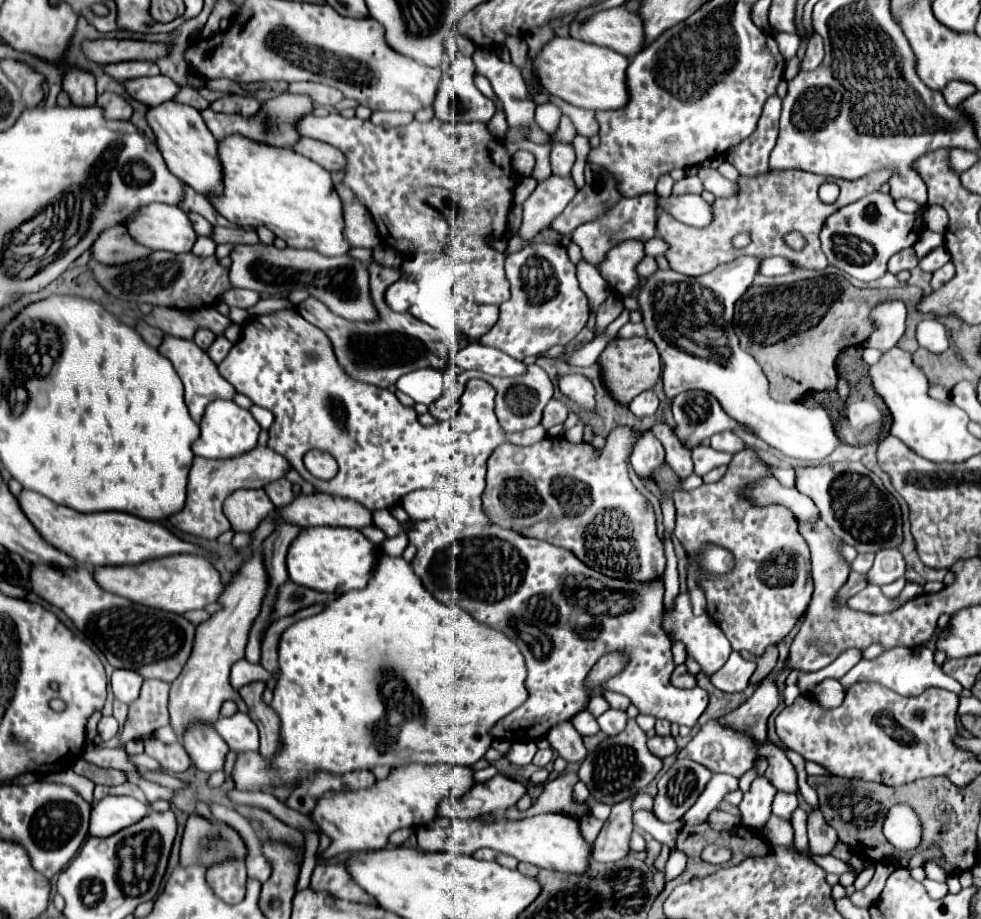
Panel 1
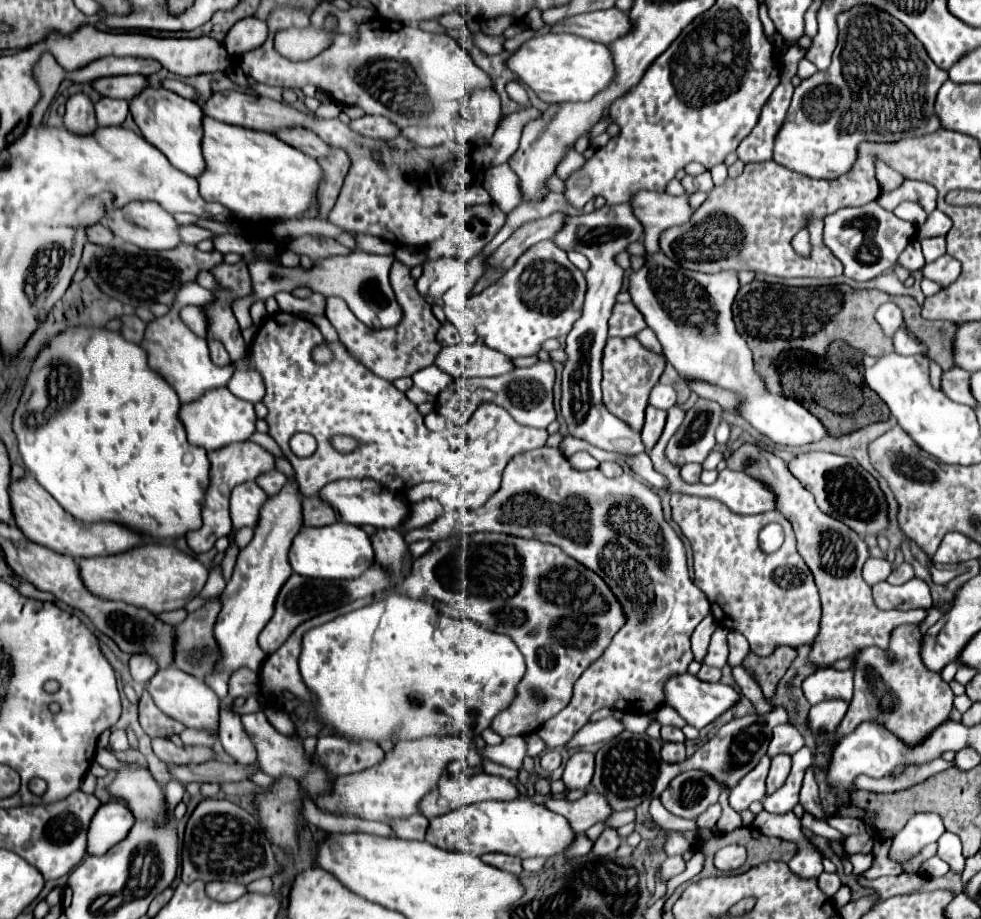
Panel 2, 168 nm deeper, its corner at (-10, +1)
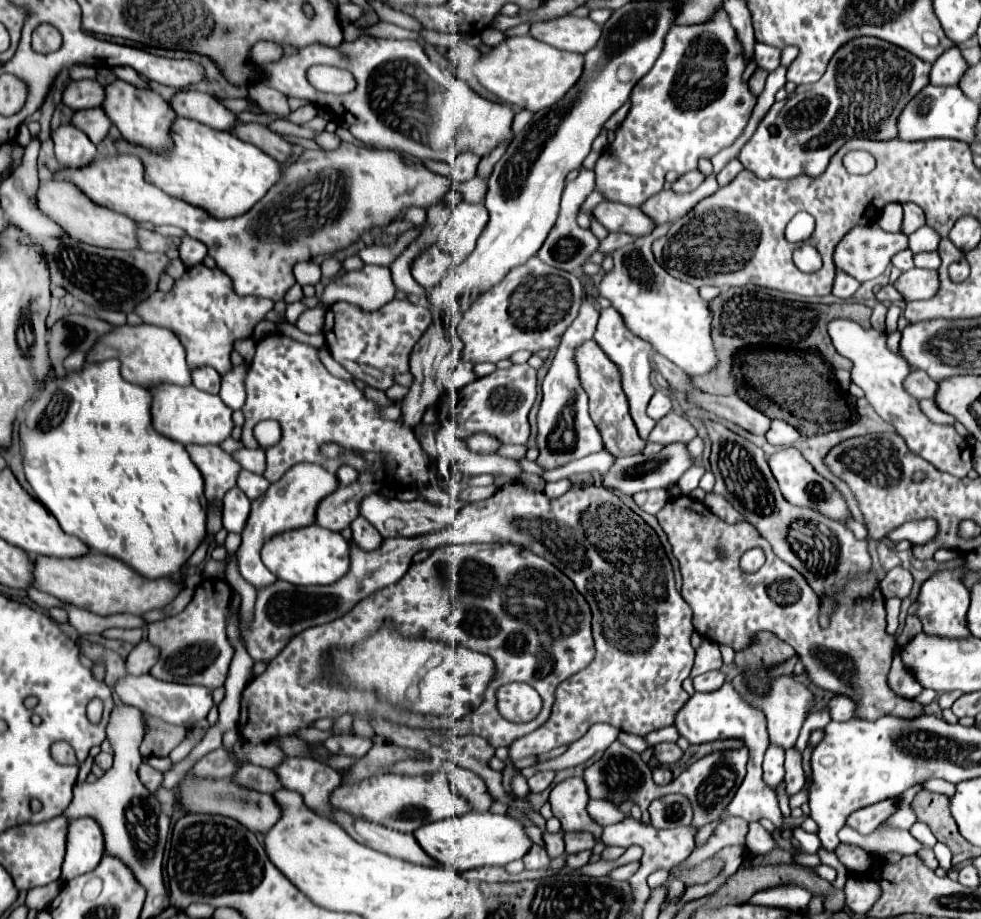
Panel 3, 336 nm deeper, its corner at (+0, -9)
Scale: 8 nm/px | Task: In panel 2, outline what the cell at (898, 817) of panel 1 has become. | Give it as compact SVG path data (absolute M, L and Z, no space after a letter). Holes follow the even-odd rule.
M918 813L914 815L906 827L896 835L890 859L892 861L906 861L916 855L924 845L934 843L944 833L944 825L940 815L936 813Z

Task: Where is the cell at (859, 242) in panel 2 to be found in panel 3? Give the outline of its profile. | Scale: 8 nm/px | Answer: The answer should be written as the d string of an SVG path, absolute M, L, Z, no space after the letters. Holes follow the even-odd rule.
M878 223L854 225L834 247L834 257L832 259L834 259L834 265L838 269L852 275L860 283L864 283L864 281L872 281L878 275L882 275L884 269L890 265L890 259L906 247L908 247L908 237L904 233L888 233Z

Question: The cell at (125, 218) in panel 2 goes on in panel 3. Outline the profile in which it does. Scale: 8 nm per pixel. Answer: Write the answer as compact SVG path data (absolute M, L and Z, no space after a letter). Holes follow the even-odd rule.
M42 181L36 199L40 209L48 217L52 217L70 237L80 239L82 243L106 249L122 249L122 251L140 249L136 237L138 225L128 215L94 205L80 189L74 189L74 185L70 185L68 181Z

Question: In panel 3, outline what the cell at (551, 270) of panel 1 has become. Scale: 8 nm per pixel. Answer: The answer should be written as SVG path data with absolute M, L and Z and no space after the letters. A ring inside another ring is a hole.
M530 257L524 265L510 269L498 285L486 291L464 313L456 327L456 333L464 341L462 359L472 363L498 363L520 349L532 353L552 349L560 343L562 331L578 315L580 303L582 283L576 275L546 265L538 257Z

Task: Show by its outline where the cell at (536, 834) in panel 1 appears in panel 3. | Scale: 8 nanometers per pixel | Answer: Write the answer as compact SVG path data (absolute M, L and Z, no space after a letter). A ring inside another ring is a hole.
M472 811L468 815L434 821L430 825L424 825L422 829L416 829L414 837L436 863L440 863L442 867L452 865L458 873L486 865L504 867L512 861L522 859L534 845L534 841L526 835L522 819L510 815L494 815L490 811L486 813Z

